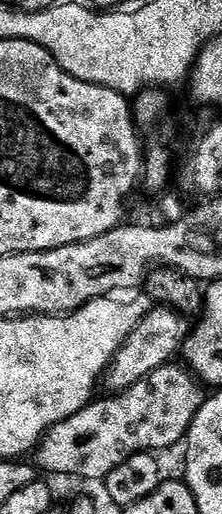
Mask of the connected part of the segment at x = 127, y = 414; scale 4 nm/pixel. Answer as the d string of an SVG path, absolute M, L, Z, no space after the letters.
M172 362L153 370L153 374L141 378L141 382L129 386L124 392L107 394L104 400L99 399L92 399L77 414L57 422L57 426L43 435L37 445L37 464L42 471L44 468L55 476L80 476L83 480L103 482L109 474L113 474L113 470L117 470L117 466L121 466L121 462L125 462L125 458L133 458L133 454L162 453L162 448L171 448L186 437L193 418L203 405L205 388L182 363Z

